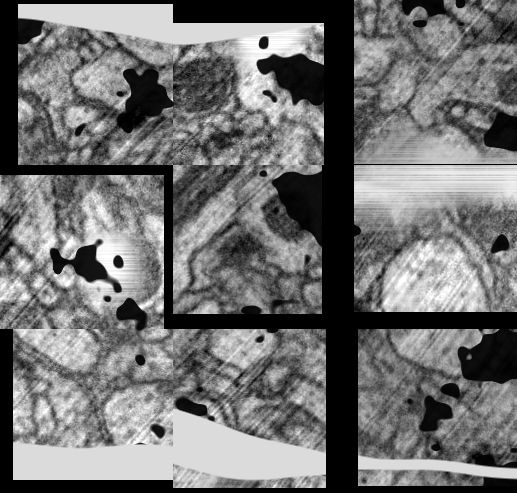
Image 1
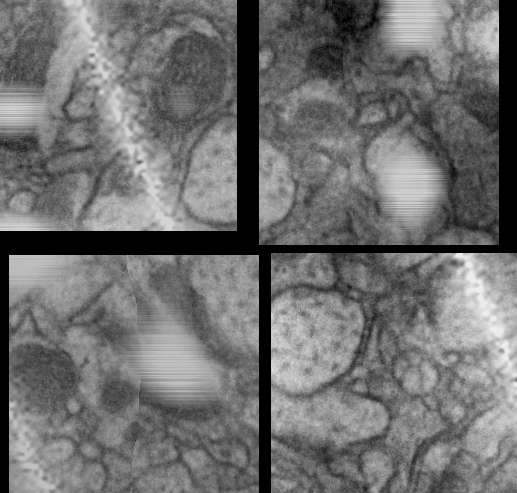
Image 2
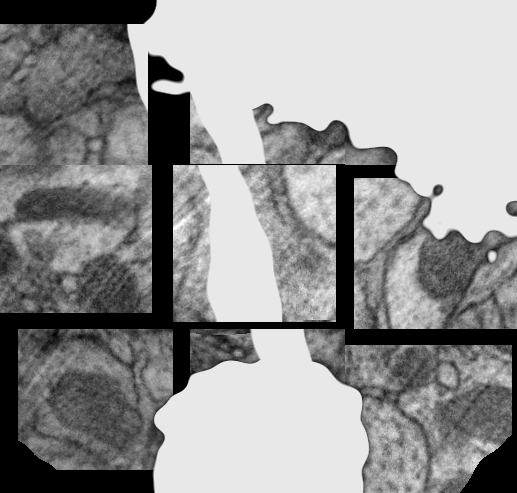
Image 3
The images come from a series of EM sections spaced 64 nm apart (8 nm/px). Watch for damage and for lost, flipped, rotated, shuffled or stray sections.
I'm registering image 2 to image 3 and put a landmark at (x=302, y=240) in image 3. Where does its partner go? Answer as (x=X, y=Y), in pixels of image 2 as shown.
(x=509, y=258)

